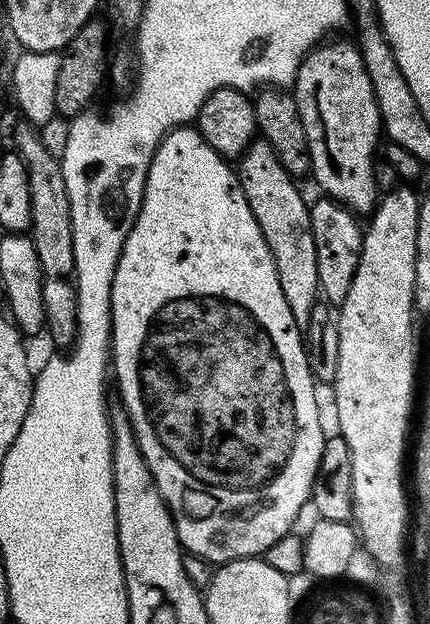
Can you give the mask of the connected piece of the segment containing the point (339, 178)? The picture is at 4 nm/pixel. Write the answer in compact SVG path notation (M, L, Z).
M331 39L329 42L323 42L318 45L317 48L313 48L310 52L305 53L301 58L302 65L299 66L298 70L293 73L294 82L292 85L292 91L294 94L294 101L296 106L300 110L300 118L304 122L304 134L308 138L308 150L310 151L310 172L314 180L323 188L325 195L331 200L338 201L346 208L350 209L351 212L355 214L365 214L373 213L379 199L380 193L378 187L376 186L376 174L374 169L376 167L376 159L374 160L374 155L379 155L380 144L378 148L378 139L381 141L383 139L384 133L382 131L382 119L380 118L380 110L376 106L376 98L372 94L372 82L368 78L368 70L364 66L362 61L362 53L358 51L357 43L351 42L350 44L346 40L334 40Z

